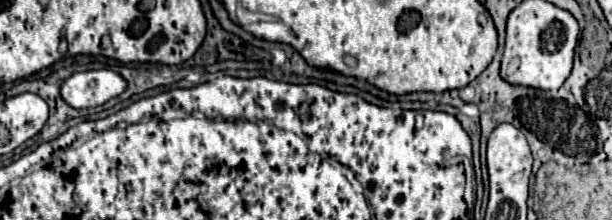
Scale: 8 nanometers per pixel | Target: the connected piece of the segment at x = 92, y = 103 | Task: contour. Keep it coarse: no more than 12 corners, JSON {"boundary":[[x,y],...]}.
{"boundary":[[109,69],[71,75],[61,97],[89,109],[119,97],[127,81]]}

